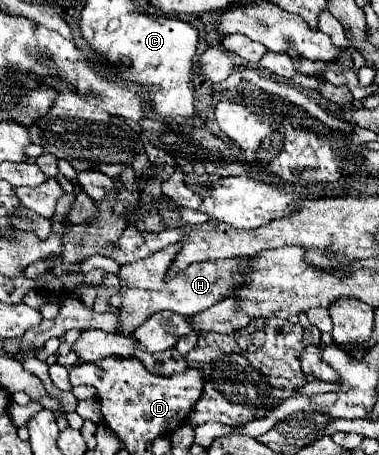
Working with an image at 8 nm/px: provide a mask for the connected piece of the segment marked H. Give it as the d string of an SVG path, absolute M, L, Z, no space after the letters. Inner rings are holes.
M169 245L151 257L145 257L141 261L123 265L119 269L121 279L121 305L119 305L119 323L123 329L119 329L121 335L131 335L137 325L141 325L147 317L151 317L157 311L173 311L181 315L195 315L203 309L209 309L217 301L225 299L241 281L241 273L237 271L239 265L247 265L249 259L217 259L217 261L203 261L189 265L185 271L179 271L173 279L165 281L167 269L171 265L171 257L177 255L177 245Z

